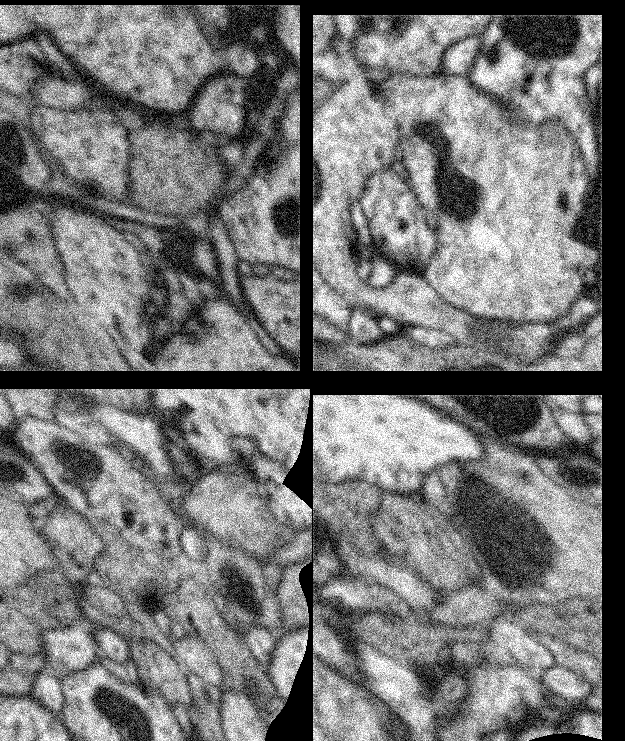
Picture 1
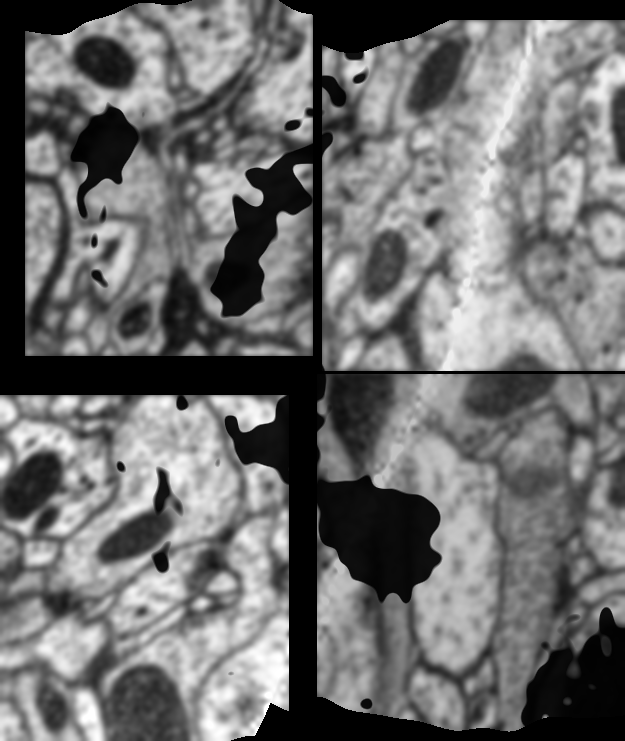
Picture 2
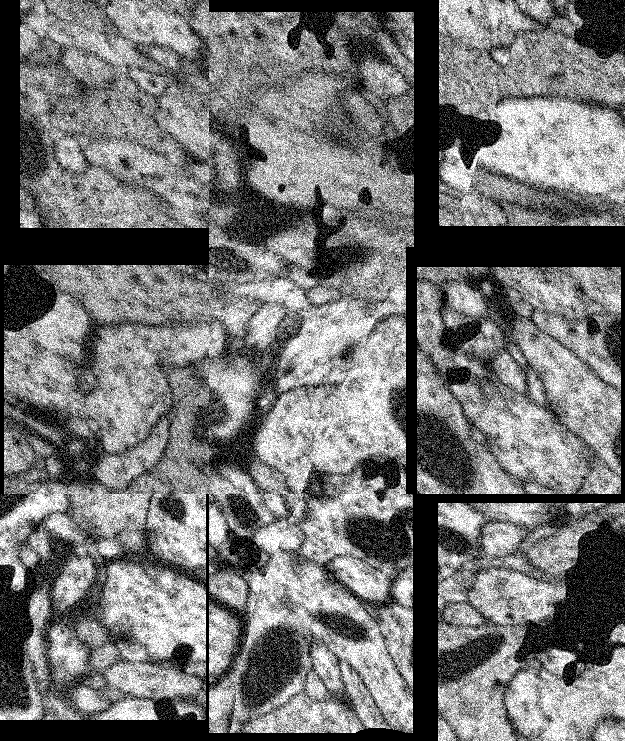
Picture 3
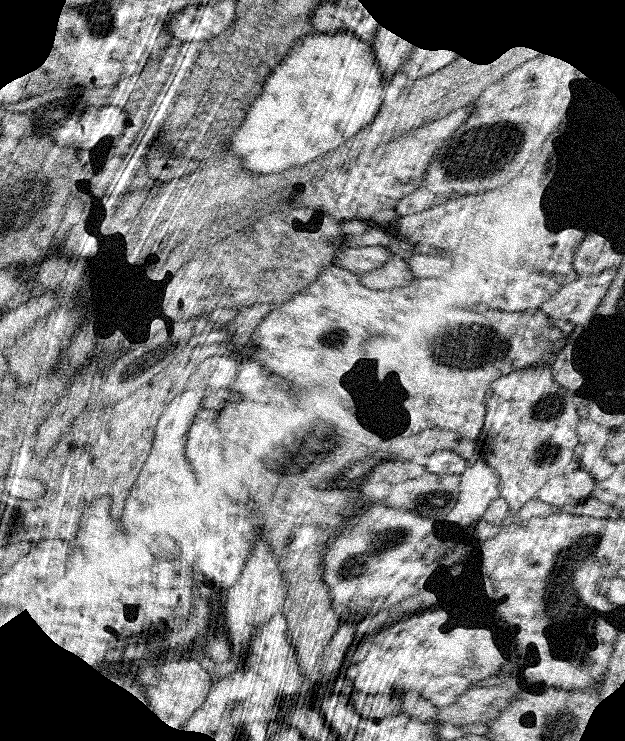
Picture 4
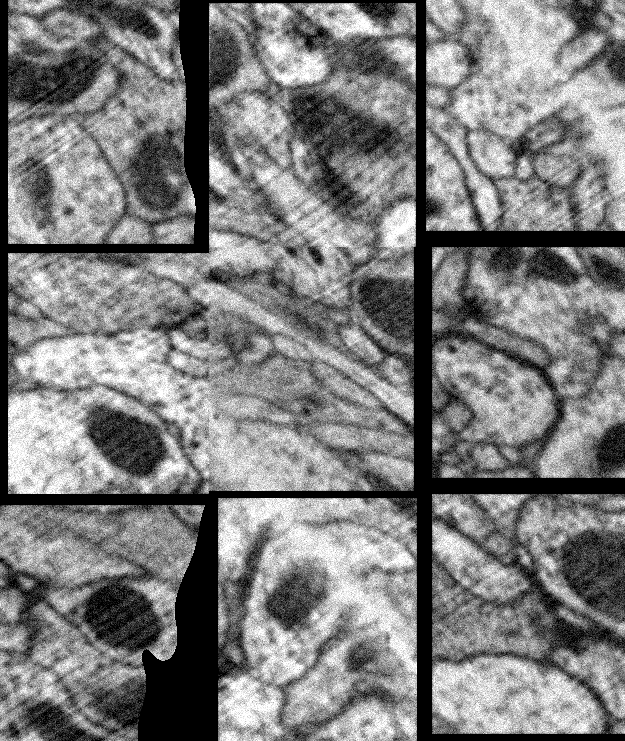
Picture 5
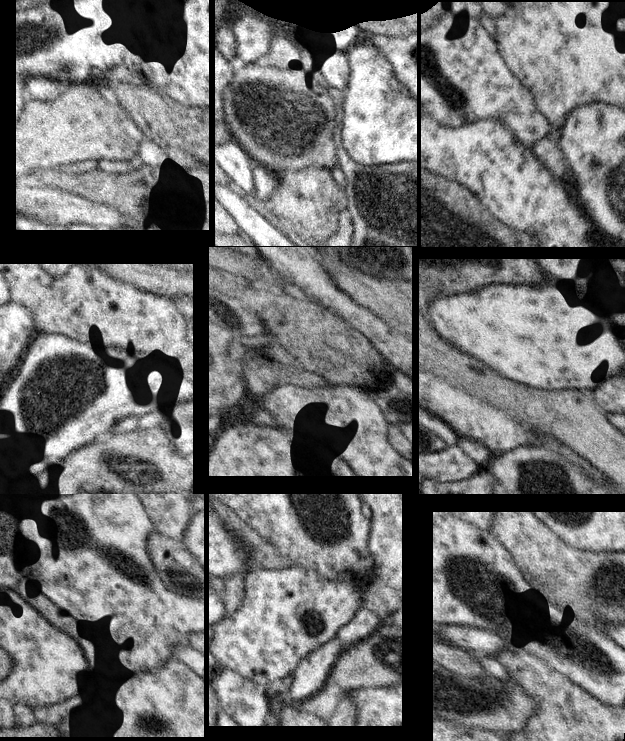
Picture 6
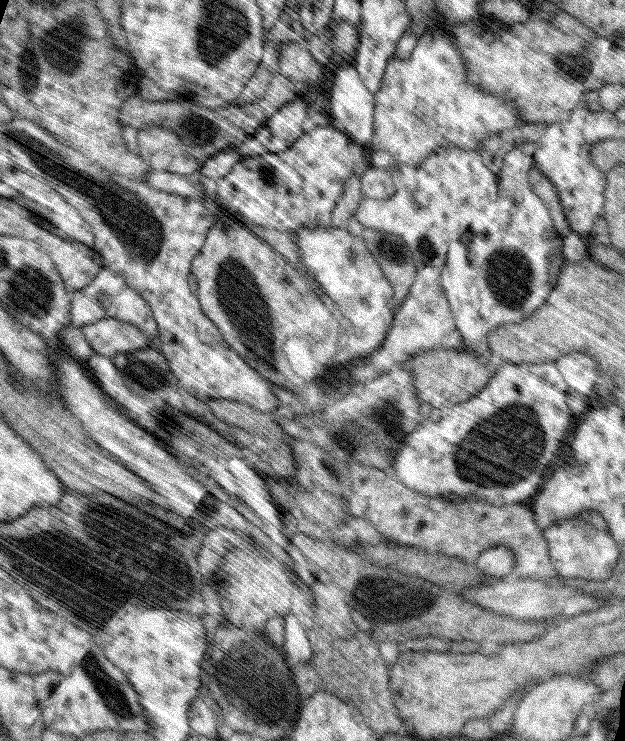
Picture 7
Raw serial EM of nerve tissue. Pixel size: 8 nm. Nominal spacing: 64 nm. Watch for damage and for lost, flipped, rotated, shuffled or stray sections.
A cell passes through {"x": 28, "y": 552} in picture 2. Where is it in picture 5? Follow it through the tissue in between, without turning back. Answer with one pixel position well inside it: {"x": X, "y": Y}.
{"x": 577, "y": 56}

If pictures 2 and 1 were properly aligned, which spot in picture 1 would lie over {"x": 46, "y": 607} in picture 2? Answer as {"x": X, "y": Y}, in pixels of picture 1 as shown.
{"x": 386, "y": 79}

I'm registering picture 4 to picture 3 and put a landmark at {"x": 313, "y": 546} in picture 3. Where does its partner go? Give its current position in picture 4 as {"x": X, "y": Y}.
{"x": 514, "y": 505}

